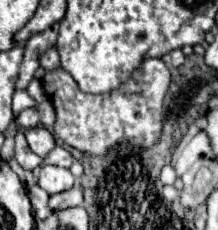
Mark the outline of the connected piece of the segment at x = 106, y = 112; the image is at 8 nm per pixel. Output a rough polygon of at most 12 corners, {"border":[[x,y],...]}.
{"border":[[144,60],[106,94],[80,92],[62,68],[42,86],[54,134],[102,156],[162,134],[170,70]]}

